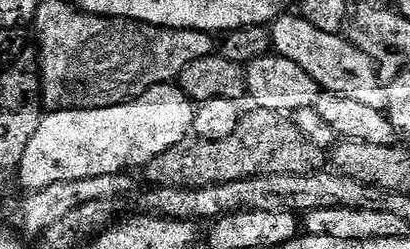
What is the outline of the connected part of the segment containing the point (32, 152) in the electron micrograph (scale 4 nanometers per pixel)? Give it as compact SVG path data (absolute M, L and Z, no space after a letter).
M178 84L159 85L151 93L143 93L120 105L110 105L100 109L52 109L44 112L37 132L29 139L25 155L21 155L17 181L24 185L24 190L44 189L58 181L73 179L93 179L93 175L113 175L124 171L135 171L135 168L147 166L157 155L177 147L177 143L192 136L193 119L196 102L192 101Z

